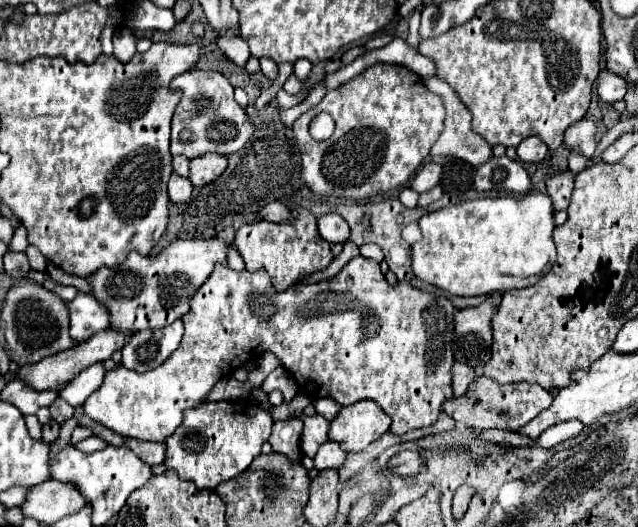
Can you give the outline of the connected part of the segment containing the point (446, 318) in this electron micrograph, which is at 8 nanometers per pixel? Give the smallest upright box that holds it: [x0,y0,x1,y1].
[86,255,454,441]

